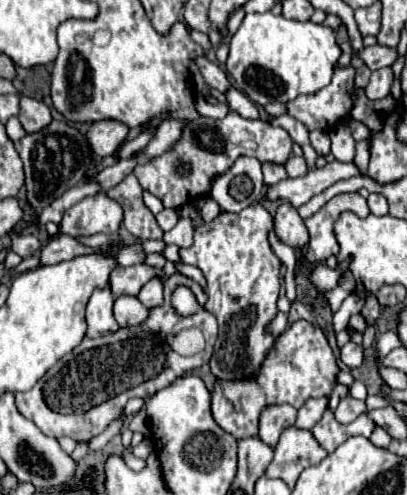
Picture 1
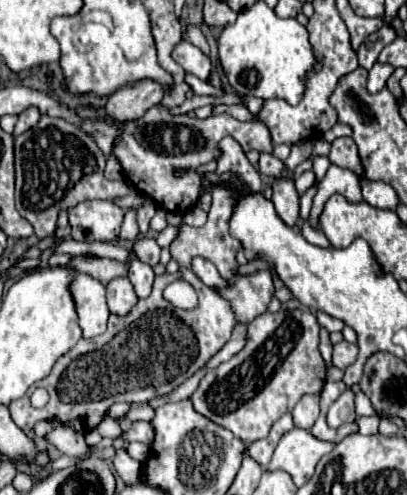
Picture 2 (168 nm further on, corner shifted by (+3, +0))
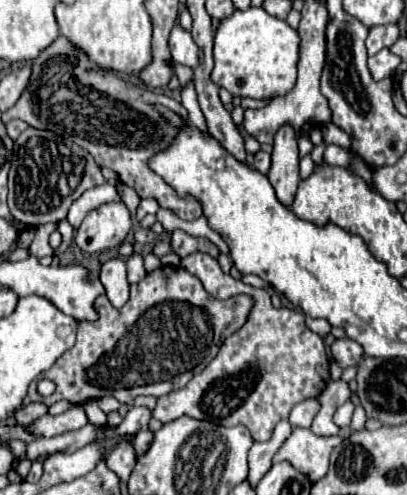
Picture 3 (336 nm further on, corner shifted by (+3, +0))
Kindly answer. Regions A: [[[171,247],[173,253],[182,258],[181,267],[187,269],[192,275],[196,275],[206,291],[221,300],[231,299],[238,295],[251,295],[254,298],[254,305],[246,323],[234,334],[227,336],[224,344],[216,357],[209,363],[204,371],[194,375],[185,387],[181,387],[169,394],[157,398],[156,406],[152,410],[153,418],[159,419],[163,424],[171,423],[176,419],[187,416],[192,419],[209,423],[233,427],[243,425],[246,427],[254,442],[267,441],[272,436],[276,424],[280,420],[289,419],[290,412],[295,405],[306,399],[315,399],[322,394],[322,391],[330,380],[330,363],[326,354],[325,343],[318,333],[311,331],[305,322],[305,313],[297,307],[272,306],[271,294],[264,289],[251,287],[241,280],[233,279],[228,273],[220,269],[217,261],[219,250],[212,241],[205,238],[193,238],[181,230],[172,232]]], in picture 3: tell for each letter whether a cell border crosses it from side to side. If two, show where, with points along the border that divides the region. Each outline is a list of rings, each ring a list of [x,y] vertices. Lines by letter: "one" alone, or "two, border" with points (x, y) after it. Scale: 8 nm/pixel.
A: two, border (182, 258), (187, 254), (197, 251), (211, 254), (216, 258)

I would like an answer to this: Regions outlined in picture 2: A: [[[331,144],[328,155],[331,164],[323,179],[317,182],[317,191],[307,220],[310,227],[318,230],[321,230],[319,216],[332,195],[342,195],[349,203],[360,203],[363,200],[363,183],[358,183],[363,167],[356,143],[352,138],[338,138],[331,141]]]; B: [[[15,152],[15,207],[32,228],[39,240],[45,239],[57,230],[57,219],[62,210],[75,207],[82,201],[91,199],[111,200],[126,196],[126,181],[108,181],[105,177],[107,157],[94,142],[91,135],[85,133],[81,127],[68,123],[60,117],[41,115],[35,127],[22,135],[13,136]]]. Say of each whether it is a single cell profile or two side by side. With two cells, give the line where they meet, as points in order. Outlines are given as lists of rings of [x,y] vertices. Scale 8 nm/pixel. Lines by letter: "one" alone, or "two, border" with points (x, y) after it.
A: two, border (331, 164), (350, 168), (359, 175)
B: one

